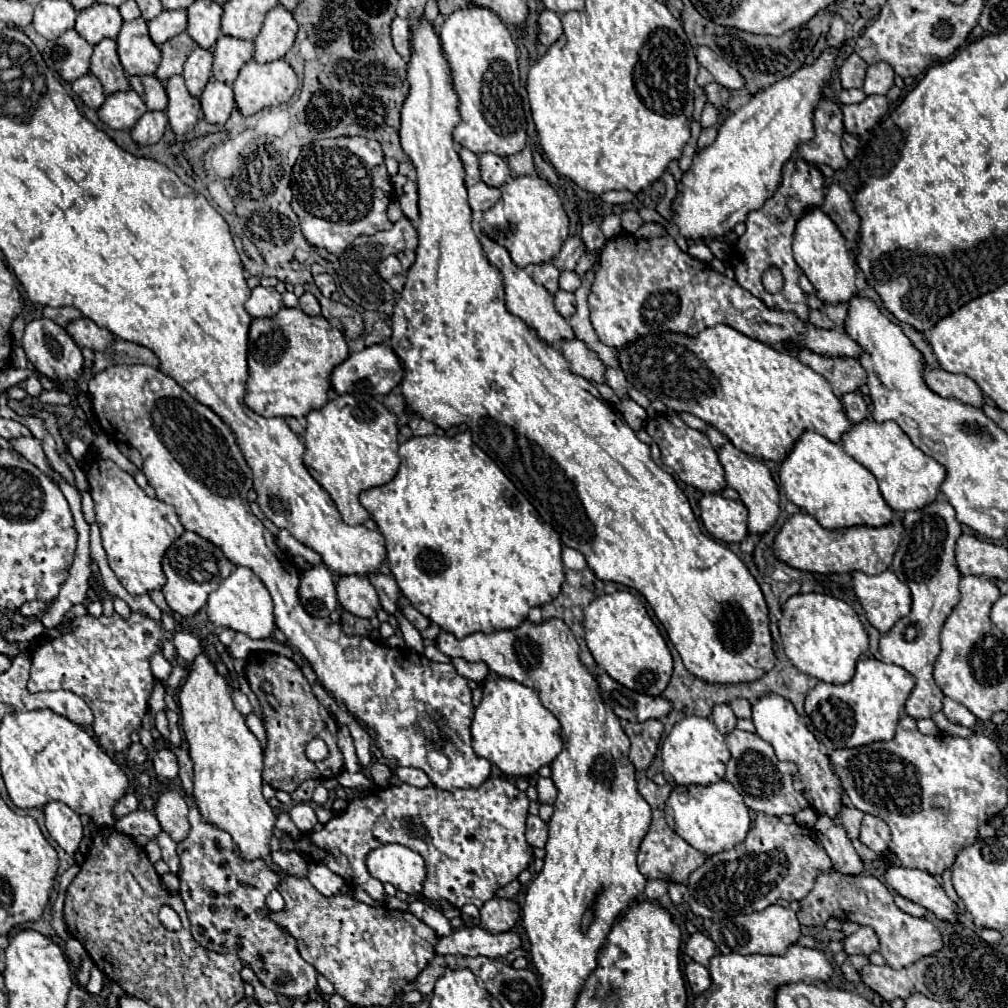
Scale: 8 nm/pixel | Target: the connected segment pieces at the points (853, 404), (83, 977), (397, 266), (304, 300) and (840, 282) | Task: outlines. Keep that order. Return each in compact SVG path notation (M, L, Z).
M859 393L843 395L841 403L843 403L845 413L847 413L851 423L861 423L867 417L867 413L869 413L869 409L867 409L867 405L865 405L865 401L863 401L863 397Z
M85 953L83 961L81 961L81 968L75 974L77 984L80 986L85 986L88 983L90 979L91 967L93 967L93 963L91 963L91 957Z
M395 255L387 257L387 259L379 265L379 273L381 273L381 277L383 277L385 281L391 279L393 275L399 275L399 273L401 273L401 263L399 263L399 259L397 259Z
M307 291L303 297L299 297L299 301L301 301L301 309L303 309L307 315L315 317L315 315L319 315L319 313L321 313L319 301L317 301L309 291Z
M809 207L795 225L793 253L797 265L809 277L817 289L817 297L825 303L847 303L855 293L855 261L847 249L845 237L841 235L835 221L821 211L821 207Z

